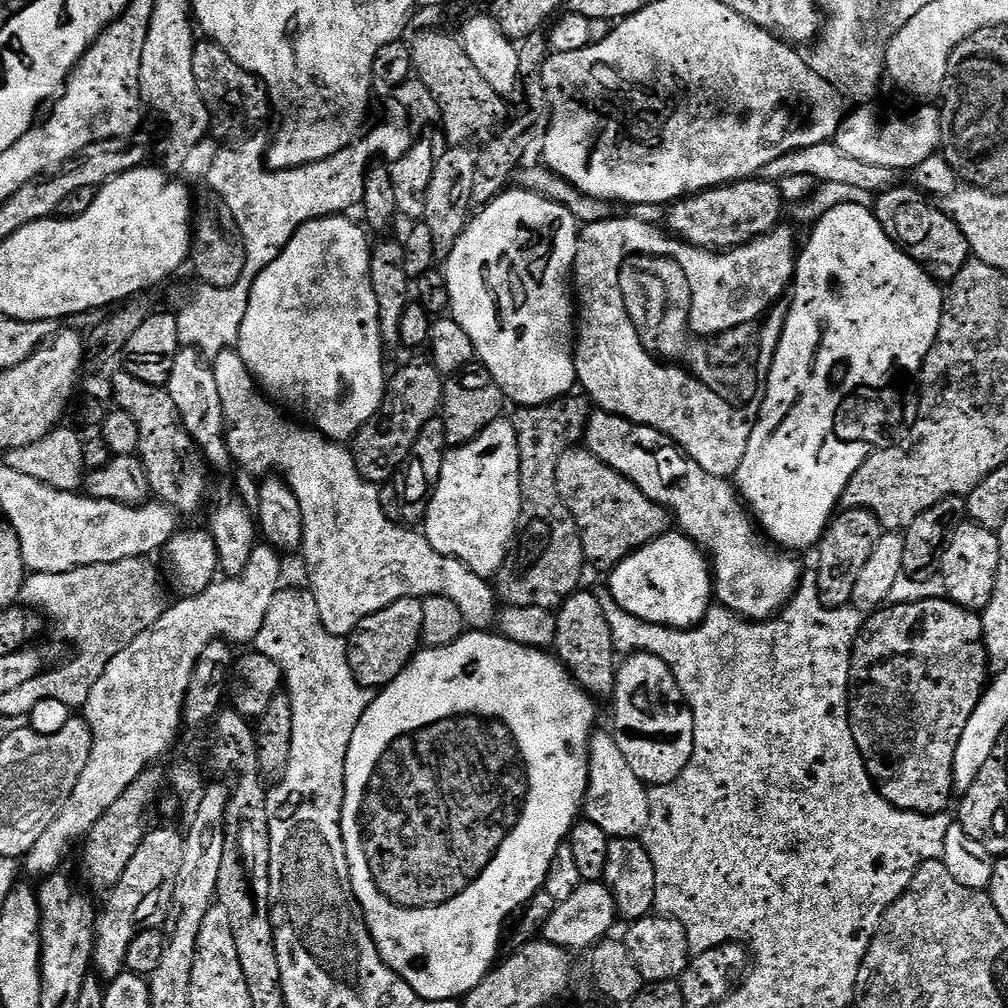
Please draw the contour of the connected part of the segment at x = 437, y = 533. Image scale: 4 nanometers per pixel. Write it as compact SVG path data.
M501 418L490 422L490 426L486 426L486 430L482 430L482 434L478 434L473 440L449 447L445 451L442 474L427 501L427 508L422 535L430 542L430 546L434 546L438 554L462 562L470 570L474 570L474 574L485 578L495 577L500 571L502 562L506 562L515 541L522 510L518 438L511 419Z

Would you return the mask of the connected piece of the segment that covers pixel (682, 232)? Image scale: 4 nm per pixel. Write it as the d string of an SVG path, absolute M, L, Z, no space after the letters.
M749 178L737 180L734 184L726 184L719 188L710 188L707 192L689 194L683 200L677 200L667 209L668 224L666 228L677 240L685 244L693 244L695 248L709 250L727 250L748 244L754 238L766 234L781 223L780 220L780 192L775 183L763 178Z

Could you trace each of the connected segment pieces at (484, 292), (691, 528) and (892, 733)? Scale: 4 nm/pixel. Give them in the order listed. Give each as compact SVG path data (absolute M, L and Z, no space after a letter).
M519 186L512 187L493 196L491 200L481 207L484 209L480 213L477 211L469 219L468 225L464 228L464 233L458 238L452 253L448 255L446 261L448 307L451 319L456 320L458 326L462 326L462 330L466 330L466 334L476 351L479 363L487 368L493 380L504 392L505 397L511 403L513 400L513 405L527 406L529 404L545 404L551 400L557 400L560 396L569 395L578 384L576 378L576 354L574 351L578 320L574 315L574 296L570 291L570 277L573 275L576 266L576 247L580 241L580 228L578 227L576 216L570 214L570 210L566 210L566 206L562 206L553 200L548 200L544 196L539 196L537 192L528 192Z
M596 410L589 415L582 444L594 458L634 482L646 498L668 509L675 527L706 550L719 607L758 621L775 616L791 600L802 575L799 559L765 543L731 479L706 474L669 436L613 412Z
M947 598L910 601L908 604L895 604L881 607L873 616L869 615L865 619L864 627L856 635L856 642L852 645L852 665L850 666L850 678L848 679L848 721L854 734L854 742L864 759L864 765L872 778L873 784L880 792L880 797L886 802L890 802L896 808L903 812L920 812L924 816L940 814L945 811L948 804L948 792L953 791L952 784L952 759L955 754L955 747L958 746L958 740L962 735L962 730L966 727L974 708L978 706L982 693L982 685L979 680L986 676L985 657L982 655L979 647L973 646L972 639L977 639L978 632L968 628L968 624L977 623L978 616L975 612L969 612L967 608L960 608Z

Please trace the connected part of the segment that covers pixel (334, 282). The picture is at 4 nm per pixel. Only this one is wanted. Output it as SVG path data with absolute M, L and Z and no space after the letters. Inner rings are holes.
M341 214L306 222L290 238L282 254L258 274L250 290L238 345L242 362L246 362L269 401L289 413L305 416L300 418L337 442L351 441L360 427L374 418L386 387L386 345L380 337L378 298L374 298L374 286L370 286L369 233L348 219L352 218Z

